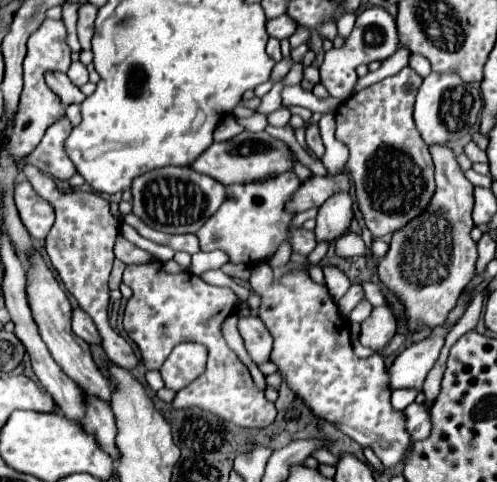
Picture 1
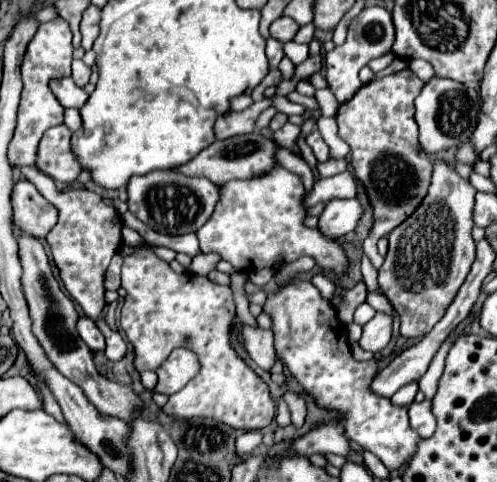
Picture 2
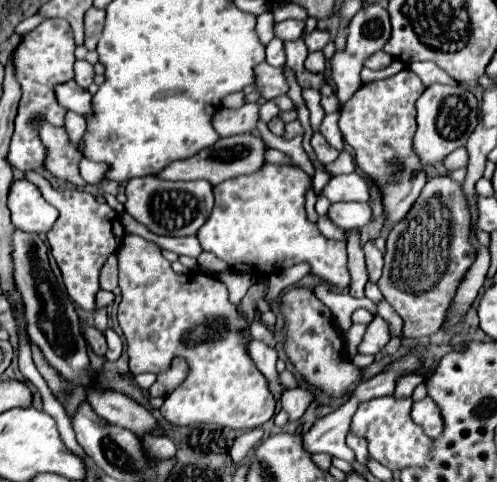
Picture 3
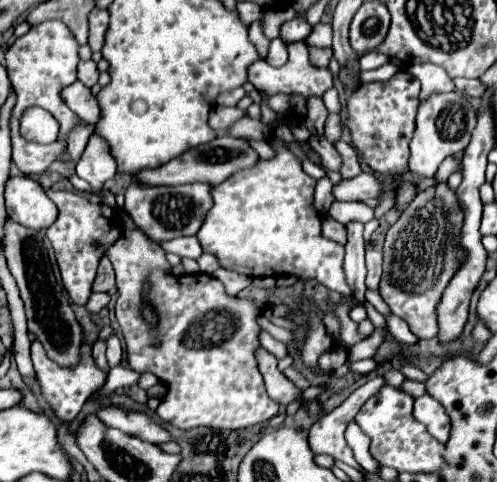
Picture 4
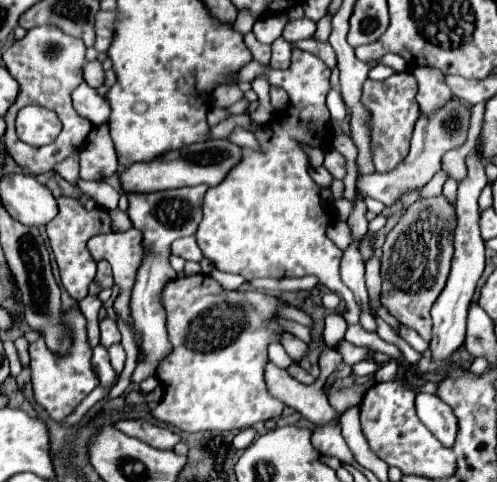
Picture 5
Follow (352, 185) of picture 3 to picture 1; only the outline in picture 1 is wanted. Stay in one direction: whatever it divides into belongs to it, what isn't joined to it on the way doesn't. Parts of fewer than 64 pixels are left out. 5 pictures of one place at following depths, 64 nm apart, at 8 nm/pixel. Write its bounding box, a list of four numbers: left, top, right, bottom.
[286,174,350,212]

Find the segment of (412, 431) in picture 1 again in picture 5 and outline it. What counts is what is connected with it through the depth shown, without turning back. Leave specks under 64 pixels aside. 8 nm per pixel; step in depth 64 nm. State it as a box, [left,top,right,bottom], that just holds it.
[416,394,456,448]

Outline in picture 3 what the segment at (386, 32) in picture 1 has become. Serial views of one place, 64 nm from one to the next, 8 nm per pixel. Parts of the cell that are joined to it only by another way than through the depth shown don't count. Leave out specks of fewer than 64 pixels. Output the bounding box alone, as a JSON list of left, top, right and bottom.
[330,4,390,102]

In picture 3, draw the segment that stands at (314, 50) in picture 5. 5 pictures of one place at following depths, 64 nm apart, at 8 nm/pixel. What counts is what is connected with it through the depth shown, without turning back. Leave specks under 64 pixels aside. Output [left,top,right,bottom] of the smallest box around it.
[304,52,326,74]

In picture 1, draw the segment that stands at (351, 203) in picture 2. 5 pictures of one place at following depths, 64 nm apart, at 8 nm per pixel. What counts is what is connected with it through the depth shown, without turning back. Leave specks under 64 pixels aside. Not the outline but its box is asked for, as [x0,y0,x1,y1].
[316,192,352,240]

